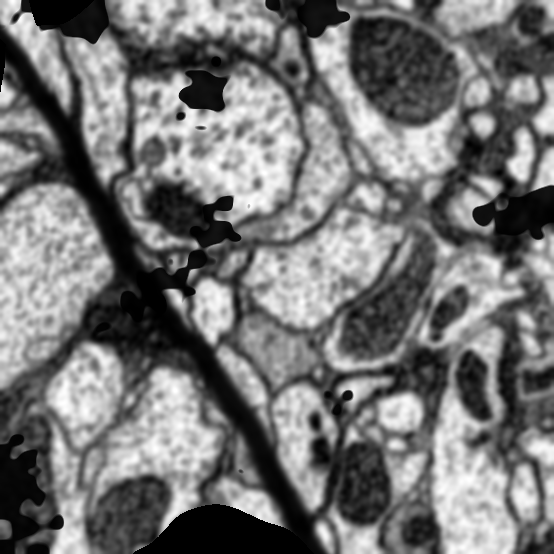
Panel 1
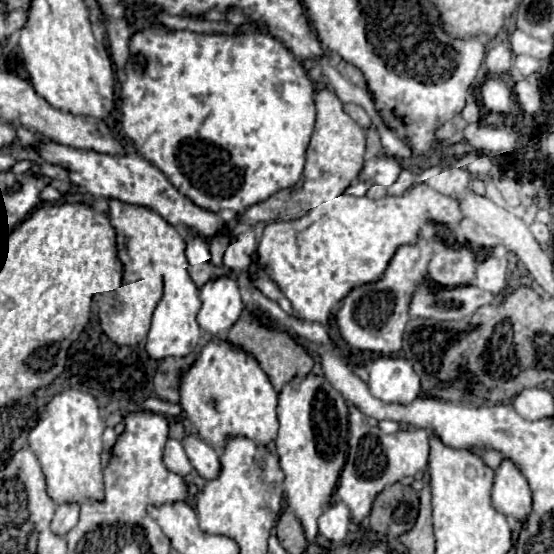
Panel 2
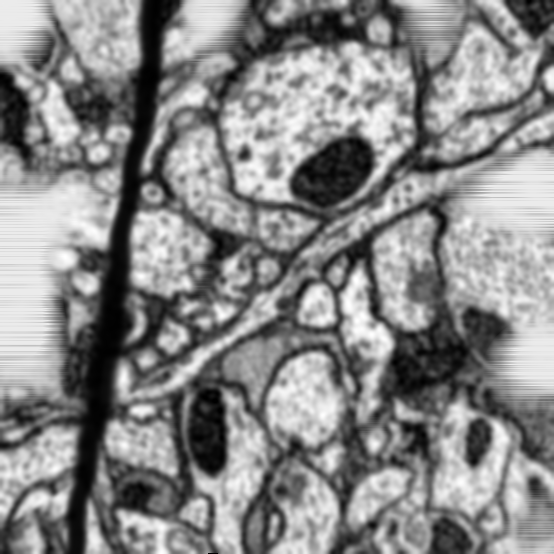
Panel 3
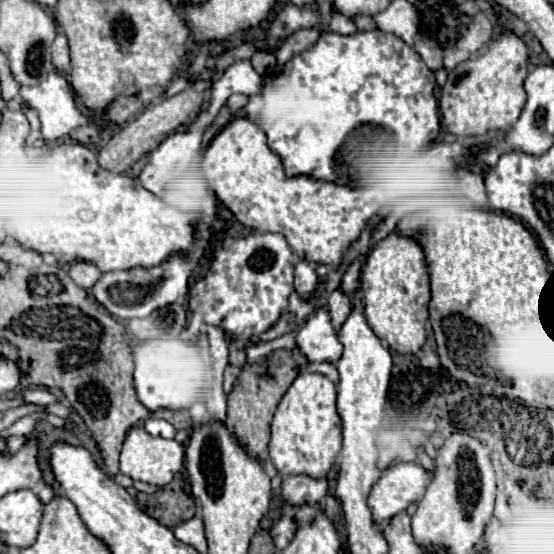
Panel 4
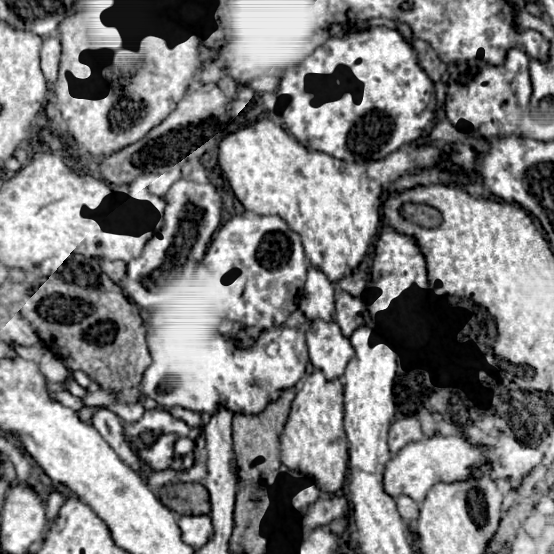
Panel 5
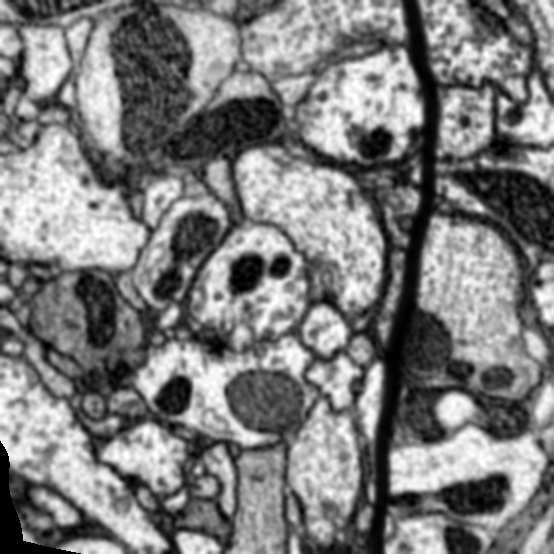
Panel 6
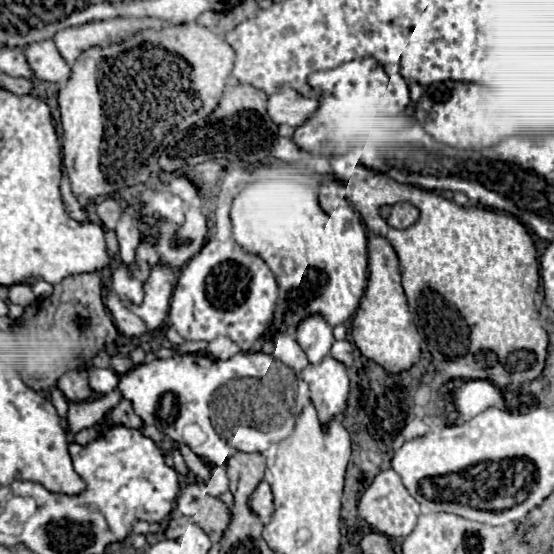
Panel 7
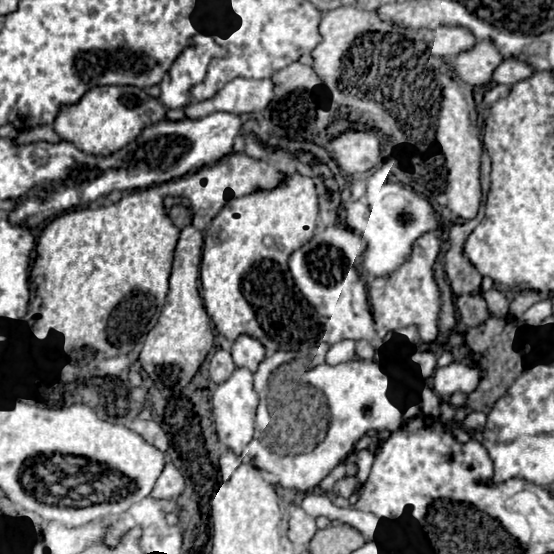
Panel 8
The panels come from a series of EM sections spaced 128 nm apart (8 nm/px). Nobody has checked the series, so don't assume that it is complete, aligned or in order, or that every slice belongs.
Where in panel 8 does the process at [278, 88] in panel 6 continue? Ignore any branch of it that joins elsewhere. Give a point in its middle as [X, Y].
[244, 95]

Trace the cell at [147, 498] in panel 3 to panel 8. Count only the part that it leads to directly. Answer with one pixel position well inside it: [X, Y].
[328, 547]

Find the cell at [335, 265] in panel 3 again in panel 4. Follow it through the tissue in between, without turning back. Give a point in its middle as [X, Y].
[339, 305]

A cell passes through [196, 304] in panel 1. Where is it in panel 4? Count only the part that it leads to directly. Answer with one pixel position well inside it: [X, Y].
[317, 339]

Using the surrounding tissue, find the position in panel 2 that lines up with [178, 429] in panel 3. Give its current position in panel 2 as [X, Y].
[354, 446]

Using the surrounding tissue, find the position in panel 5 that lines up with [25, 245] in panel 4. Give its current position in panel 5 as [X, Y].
[14, 258]

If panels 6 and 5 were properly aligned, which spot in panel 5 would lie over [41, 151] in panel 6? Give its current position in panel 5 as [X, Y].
[21, 164]

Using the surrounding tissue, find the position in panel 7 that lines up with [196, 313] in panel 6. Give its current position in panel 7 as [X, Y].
[182, 324]

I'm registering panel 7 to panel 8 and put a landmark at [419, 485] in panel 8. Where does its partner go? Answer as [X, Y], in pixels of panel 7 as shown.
[123, 484]

